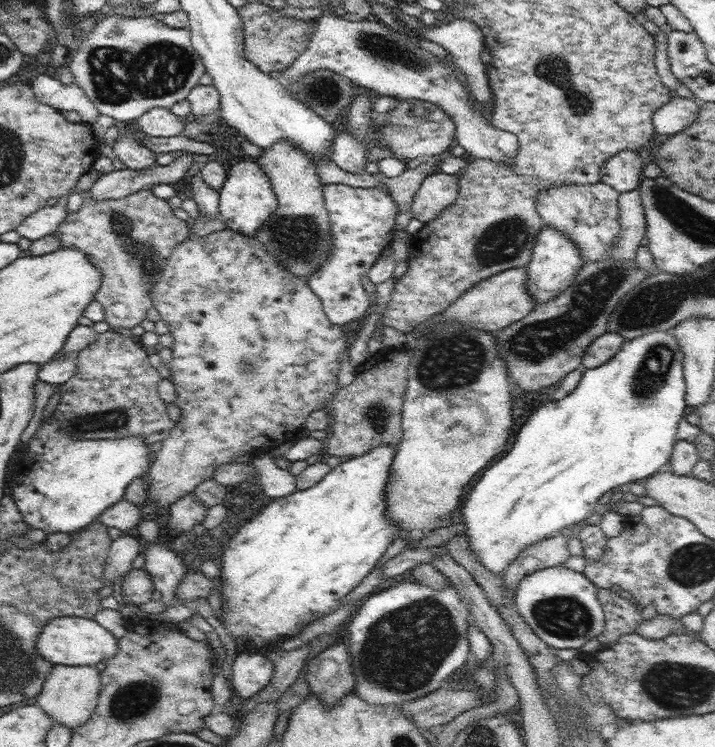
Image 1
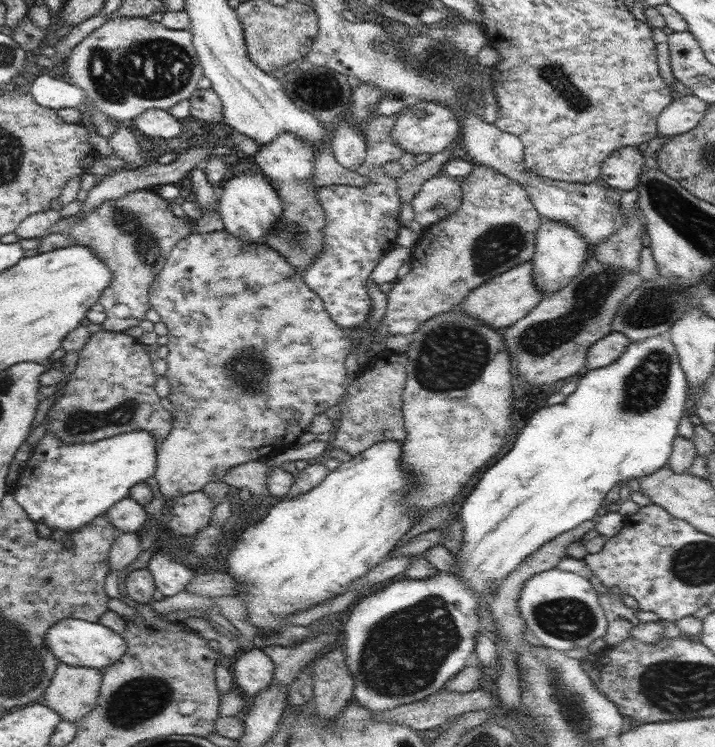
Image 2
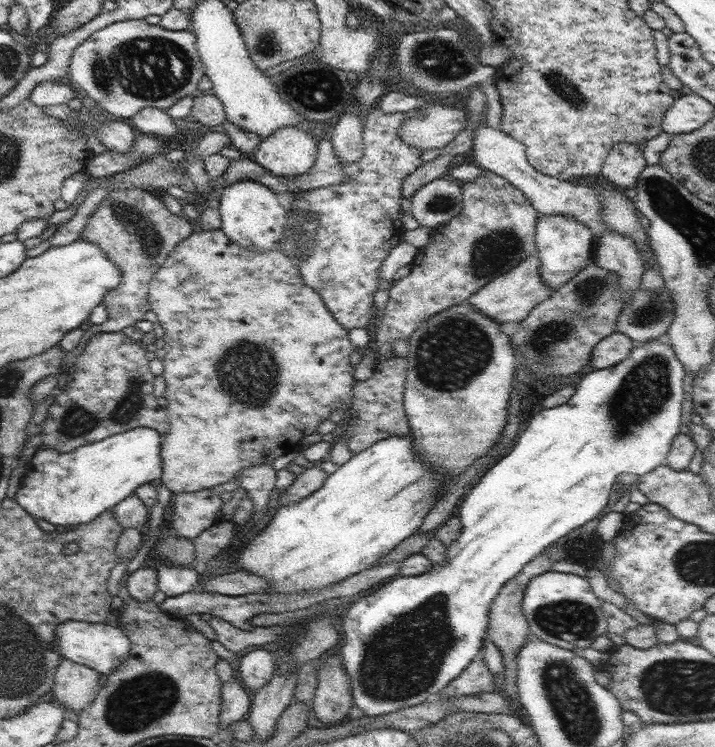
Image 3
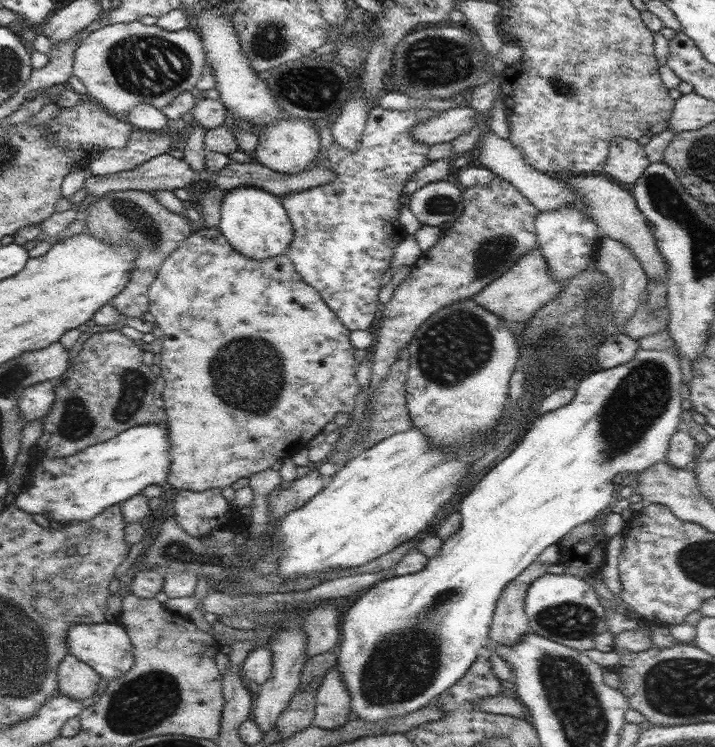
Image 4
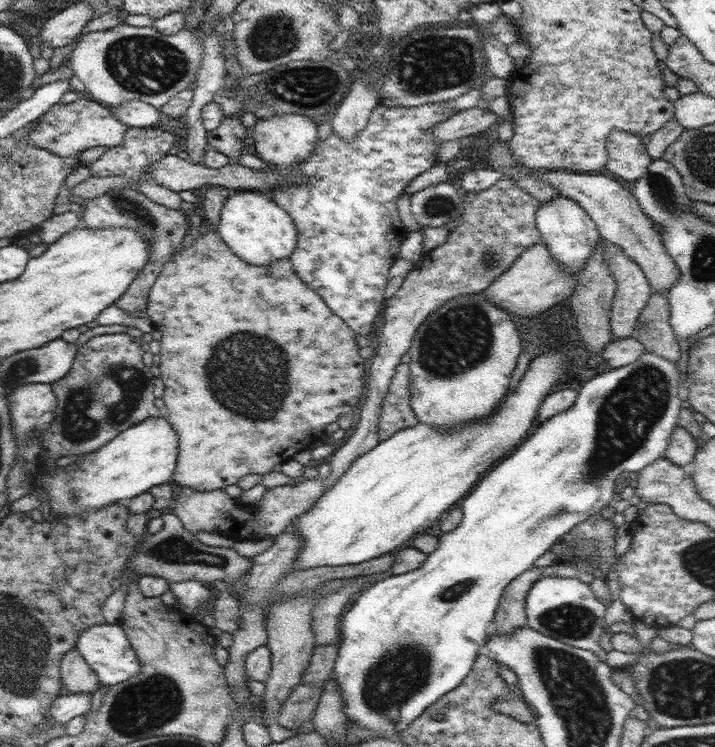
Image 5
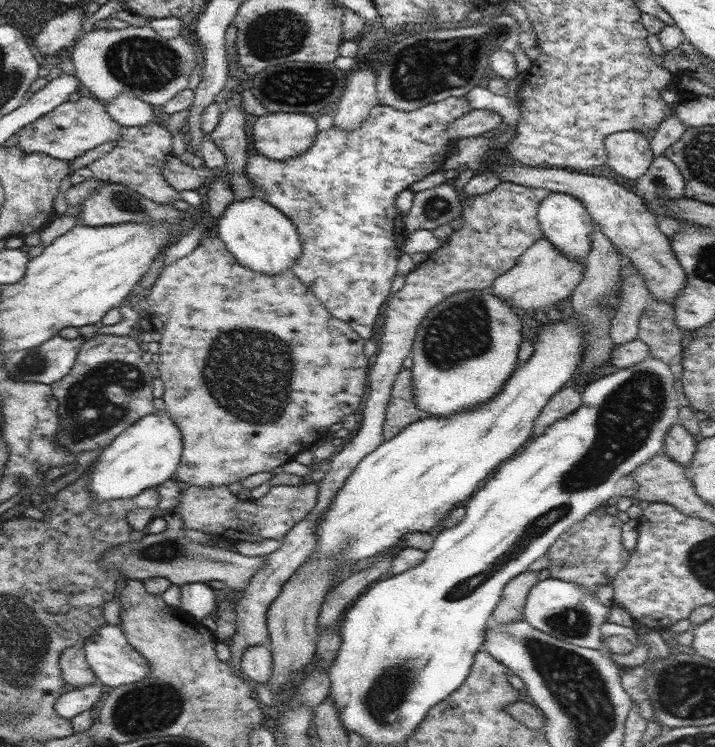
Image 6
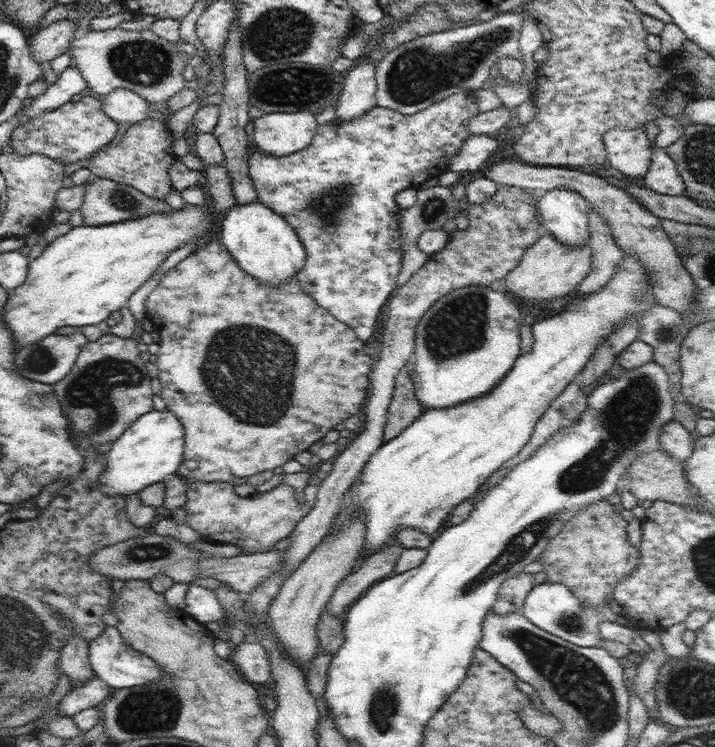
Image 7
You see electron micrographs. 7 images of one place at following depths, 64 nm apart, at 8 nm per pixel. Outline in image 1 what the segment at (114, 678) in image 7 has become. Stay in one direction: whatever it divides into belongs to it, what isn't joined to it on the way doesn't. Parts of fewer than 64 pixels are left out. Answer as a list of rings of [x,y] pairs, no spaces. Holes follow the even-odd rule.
[[[54,617],[48,619],[44,629],[36,640],[36,647],[44,660],[52,664],[66,666],[92,665],[102,667],[108,659],[112,659],[118,651],[118,639],[98,624],[98,622],[82,617]]]

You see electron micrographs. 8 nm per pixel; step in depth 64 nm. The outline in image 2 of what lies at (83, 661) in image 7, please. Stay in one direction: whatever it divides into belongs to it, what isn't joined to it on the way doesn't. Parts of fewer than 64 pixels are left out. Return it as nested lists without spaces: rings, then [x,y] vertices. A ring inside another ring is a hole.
[[[59,662],[50,686],[44,691],[41,702],[53,709],[62,720],[80,722],[97,705],[100,694],[102,675],[104,671],[92,667],[74,667],[70,664]]]

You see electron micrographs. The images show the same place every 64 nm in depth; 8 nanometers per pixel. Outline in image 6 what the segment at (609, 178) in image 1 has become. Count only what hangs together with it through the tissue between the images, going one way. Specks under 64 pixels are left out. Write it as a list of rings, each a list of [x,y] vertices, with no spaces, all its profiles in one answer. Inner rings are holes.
[[[621,131],[604,140],[607,165],[624,178],[636,180],[652,165],[650,141],[639,131]]]

